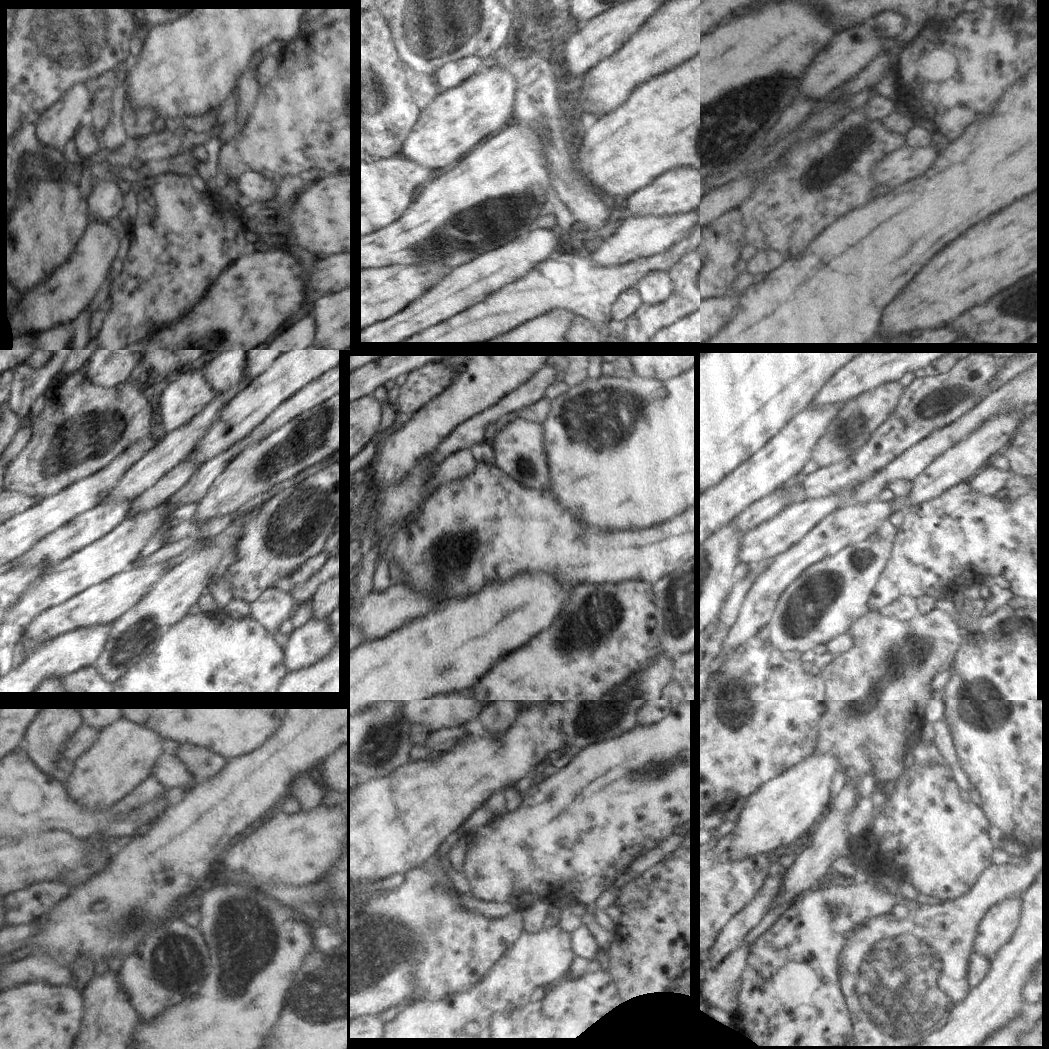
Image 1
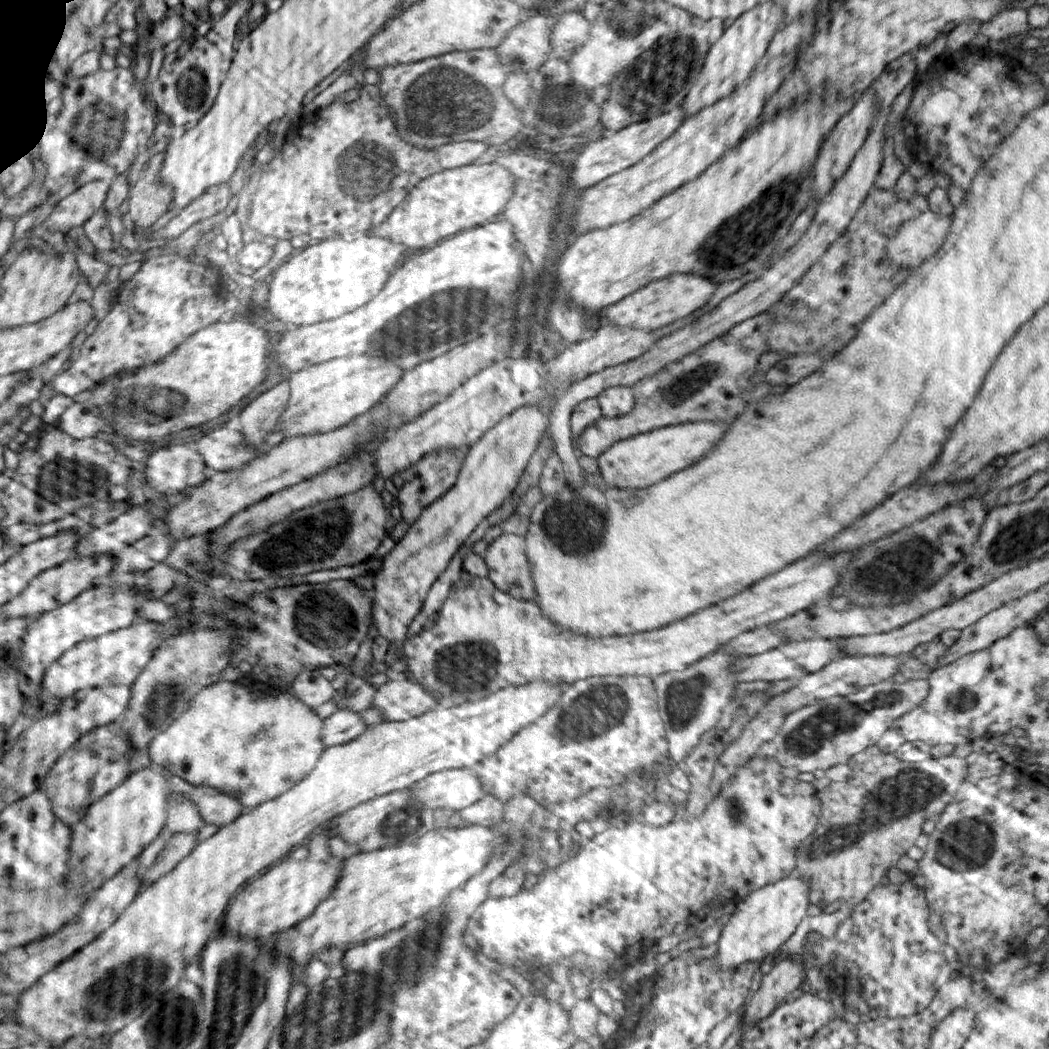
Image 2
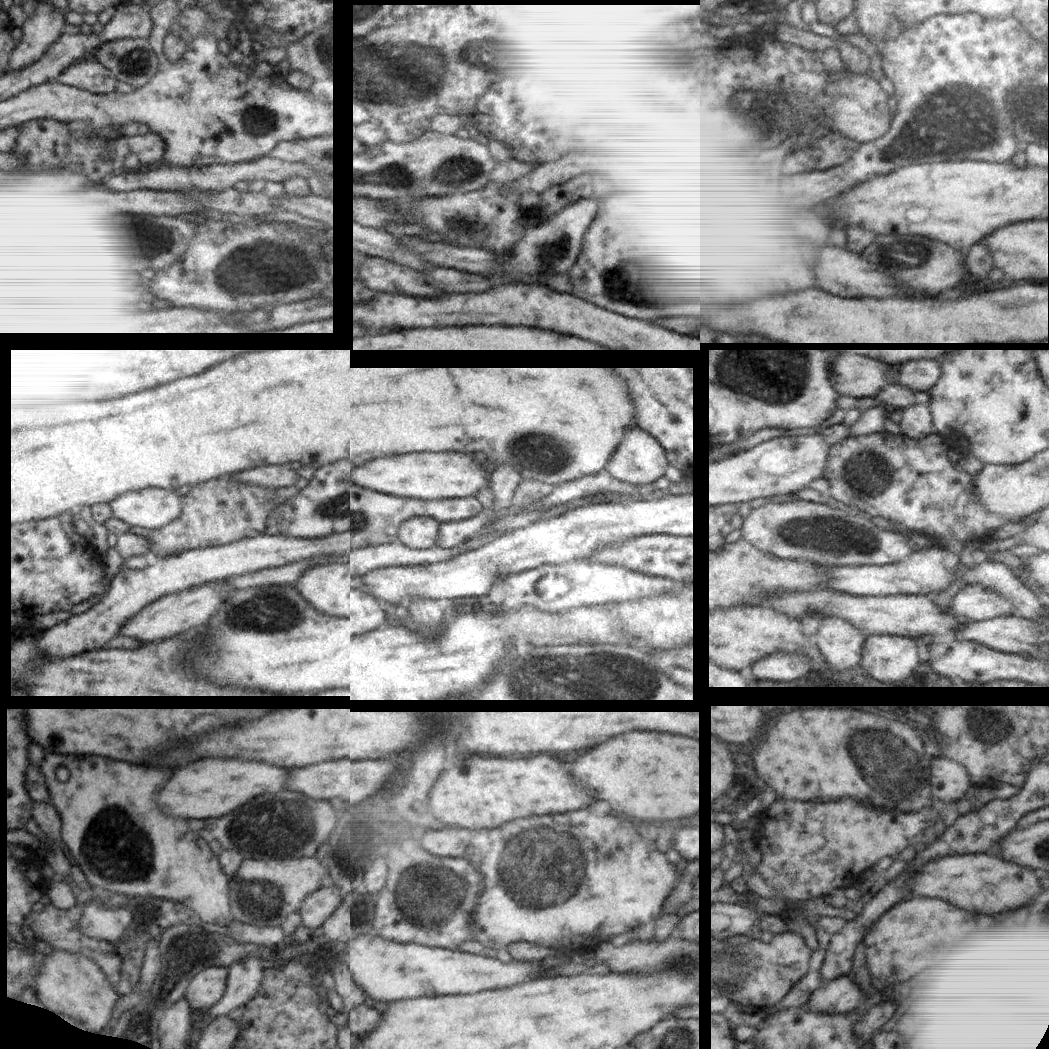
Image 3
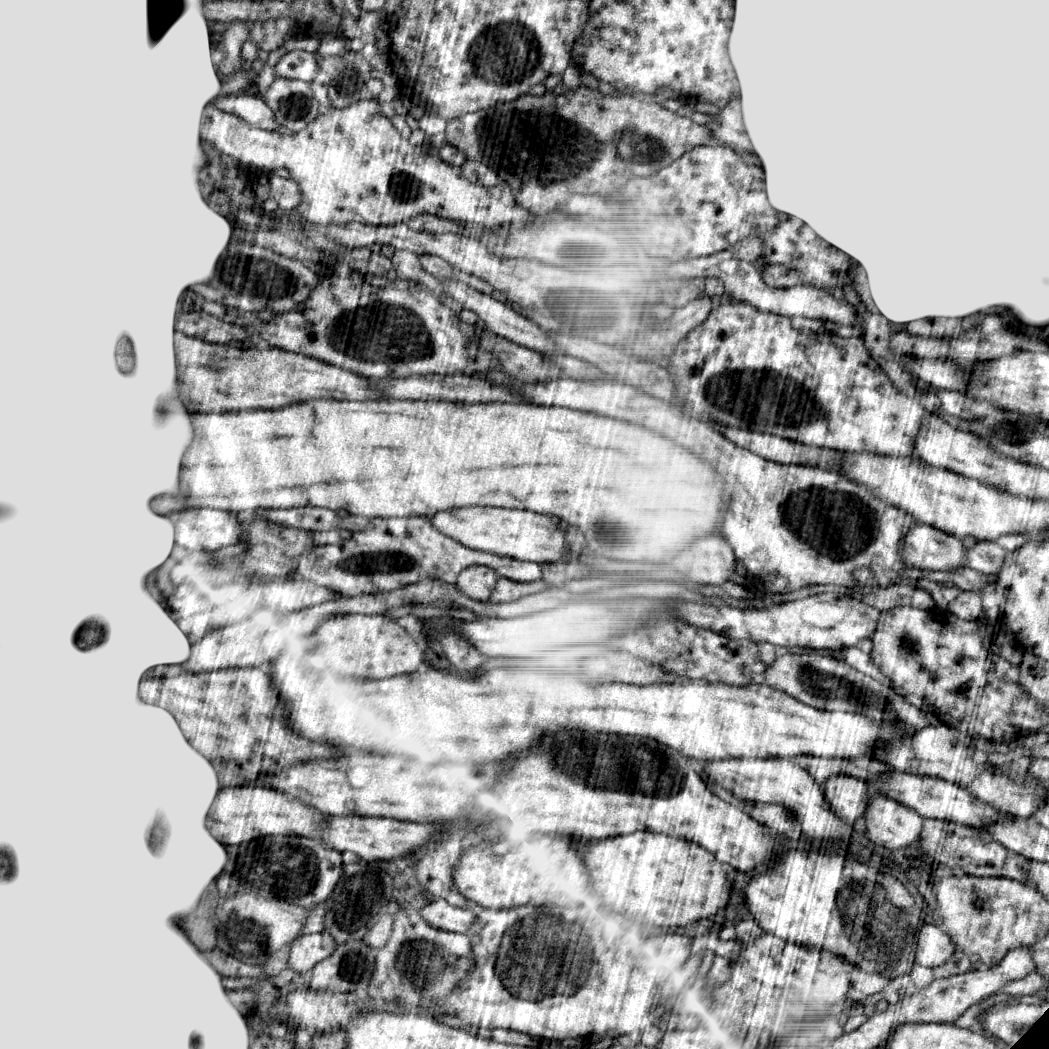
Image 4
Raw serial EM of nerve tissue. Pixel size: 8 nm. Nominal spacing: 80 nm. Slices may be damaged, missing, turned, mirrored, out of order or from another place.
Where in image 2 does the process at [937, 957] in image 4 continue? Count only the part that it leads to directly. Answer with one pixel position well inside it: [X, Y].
[81, 420]

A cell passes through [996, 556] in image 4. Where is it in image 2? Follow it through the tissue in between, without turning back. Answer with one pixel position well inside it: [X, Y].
[345, 726]

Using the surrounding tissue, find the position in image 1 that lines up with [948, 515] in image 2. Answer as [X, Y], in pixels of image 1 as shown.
[878, 385]

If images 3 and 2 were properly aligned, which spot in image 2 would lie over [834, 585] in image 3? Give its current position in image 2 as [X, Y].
[275, 495]

